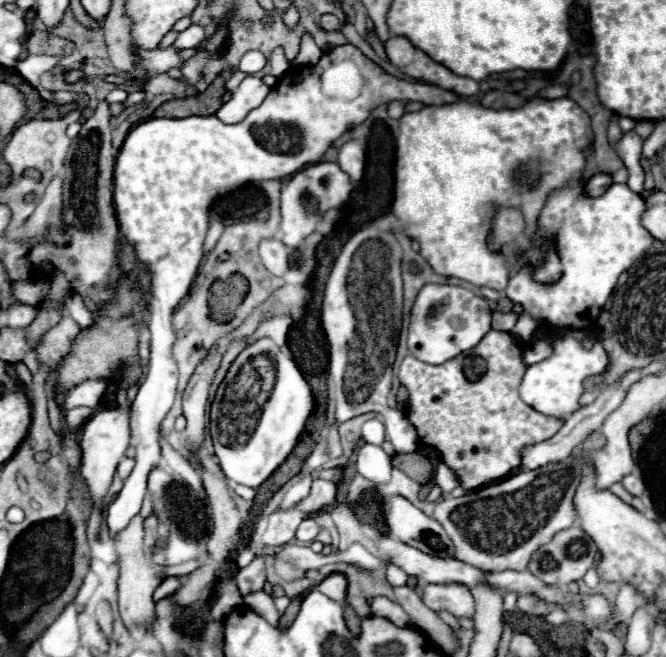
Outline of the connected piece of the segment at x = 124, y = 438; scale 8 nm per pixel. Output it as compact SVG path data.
M127 394L127 406L117 406L117 408L103 408L95 412L81 428L79 444L83 450L83 462L81 462L81 476L87 482L87 488L91 492L91 498L95 506L101 504L101 498L107 494L113 472L119 464L119 460L125 456L125 450L131 440L131 406L133 406L135 394Z

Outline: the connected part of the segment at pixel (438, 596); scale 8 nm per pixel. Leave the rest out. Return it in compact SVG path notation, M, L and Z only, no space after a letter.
M427 584L423 600L427 606L431 604L431 610L447 610L457 618L473 612L473 596L461 584Z

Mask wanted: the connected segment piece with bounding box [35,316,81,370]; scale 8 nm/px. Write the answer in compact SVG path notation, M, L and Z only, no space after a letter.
M63 316L63 320L49 328L37 342L35 346L35 354L39 364L47 366L47 368L57 368L61 366L63 358L71 352L73 340L77 338L77 334L81 332L81 326L71 318L71 316Z

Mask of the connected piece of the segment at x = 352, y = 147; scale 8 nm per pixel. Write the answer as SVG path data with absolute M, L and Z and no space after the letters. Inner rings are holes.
M349 140L341 150L339 150L339 168L349 174L351 182L359 182L363 176L363 166L365 166L365 152L359 146L359 142Z

